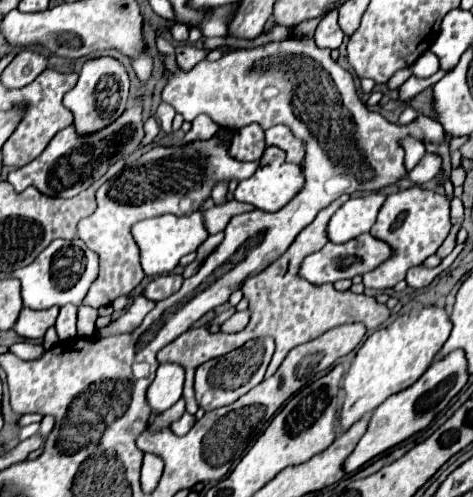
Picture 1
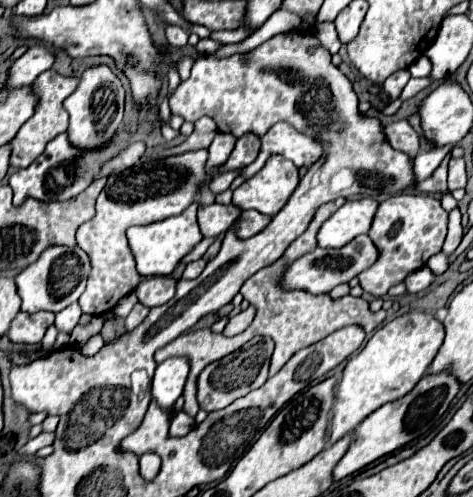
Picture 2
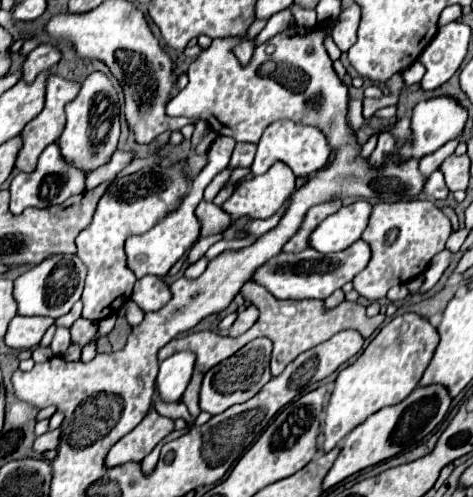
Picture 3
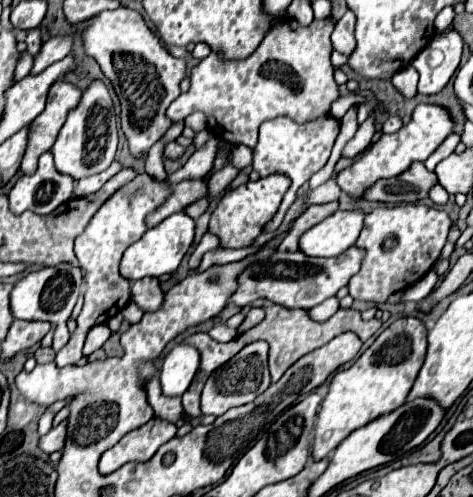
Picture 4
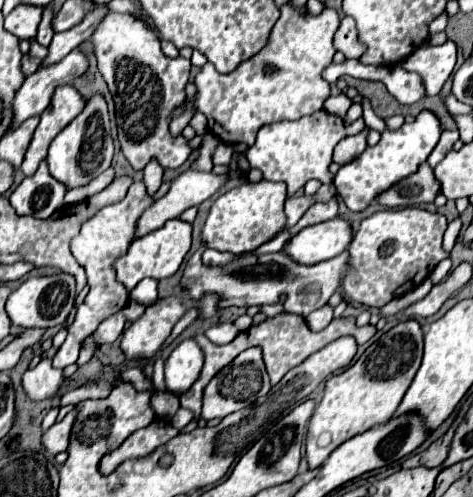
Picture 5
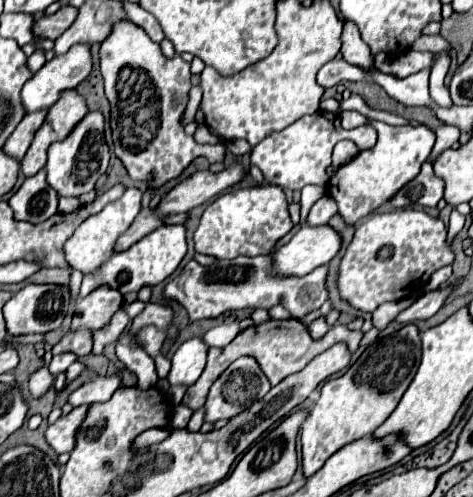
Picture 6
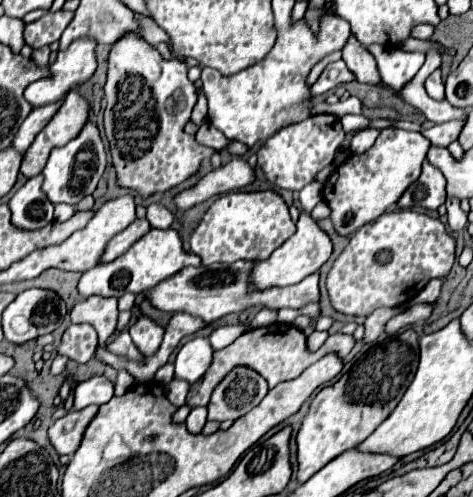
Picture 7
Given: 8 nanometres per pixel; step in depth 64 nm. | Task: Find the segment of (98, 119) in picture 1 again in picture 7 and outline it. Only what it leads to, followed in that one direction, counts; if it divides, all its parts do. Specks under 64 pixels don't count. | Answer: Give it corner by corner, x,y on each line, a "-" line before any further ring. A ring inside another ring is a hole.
88,120
84,124
82,132
74,140
70,140
68,144
54,148
50,152
48,164
42,170
44,192
48,192
48,200
52,200
52,204
58,204
58,202
78,204
80,198
94,192
98,180
104,174
104,168
106,168
106,150
104,150
102,138
100,138
100,130
98,130
96,122

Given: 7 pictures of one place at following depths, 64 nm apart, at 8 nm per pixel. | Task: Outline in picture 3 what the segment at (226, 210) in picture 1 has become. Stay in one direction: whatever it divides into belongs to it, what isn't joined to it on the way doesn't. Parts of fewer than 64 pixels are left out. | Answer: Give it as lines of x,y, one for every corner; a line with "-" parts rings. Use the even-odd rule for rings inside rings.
204,200
196,208
196,218
201,225
200,236
204,238
224,232
232,222
232,216
228,212
224,212
220,206
216,206
212,202
204,202

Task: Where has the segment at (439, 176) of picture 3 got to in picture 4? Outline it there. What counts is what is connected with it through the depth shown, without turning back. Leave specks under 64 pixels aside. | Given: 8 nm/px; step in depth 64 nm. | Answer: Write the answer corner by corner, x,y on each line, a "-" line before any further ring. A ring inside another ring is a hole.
437,183
431,188
429,198
434,202
434,204
443,205
448,201
449,194
439,183

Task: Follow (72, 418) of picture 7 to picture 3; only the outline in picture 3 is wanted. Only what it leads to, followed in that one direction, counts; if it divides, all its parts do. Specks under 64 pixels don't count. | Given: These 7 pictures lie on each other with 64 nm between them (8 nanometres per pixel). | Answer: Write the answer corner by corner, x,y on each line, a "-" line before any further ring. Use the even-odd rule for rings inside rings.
54,430
54,432
46,432
42,436
38,436
34,440
34,452
46,452
46,450
52,450
52,448
58,448
58,438
60,438
60,430

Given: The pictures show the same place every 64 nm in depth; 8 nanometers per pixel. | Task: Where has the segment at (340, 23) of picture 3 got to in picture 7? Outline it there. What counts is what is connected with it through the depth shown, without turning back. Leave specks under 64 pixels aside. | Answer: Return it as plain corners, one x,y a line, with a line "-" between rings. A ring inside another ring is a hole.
350,34
346,46
342,48
342,60
354,72
356,80
366,82
366,84
378,84
380,82
380,74
378,74
374,56
358,42
358,38
354,34

